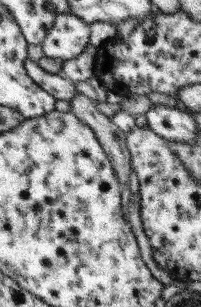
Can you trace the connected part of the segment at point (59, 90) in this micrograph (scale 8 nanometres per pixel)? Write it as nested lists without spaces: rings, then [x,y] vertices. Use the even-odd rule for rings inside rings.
[[[27,58],[24,61],[24,68],[28,76],[57,100],[64,99],[70,102],[79,93],[72,80],[64,78],[61,74],[43,71],[32,59]]]

